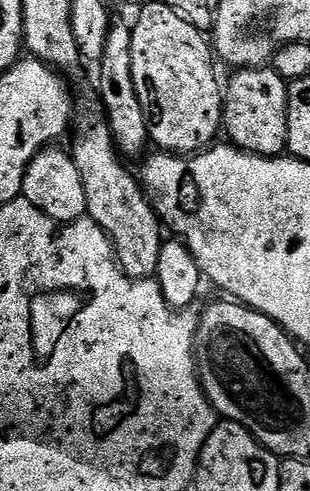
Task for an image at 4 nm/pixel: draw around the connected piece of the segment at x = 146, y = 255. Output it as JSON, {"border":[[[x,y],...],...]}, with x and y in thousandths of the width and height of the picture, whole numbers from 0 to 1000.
{"border":[[[310,198],[258,210],[255,230],[242,240],[242,273],[248,283],[229,295],[229,312],[255,342],[255,358],[268,358],[268,391],[281,397],[277,438],[297,444],[319,464],[332,464],[342,481],[365,491],[365,509],[377,517],[377,534],[390,550],[416,566],[494,566],[513,546],[513,517],[526,491],[526,452],[468,381],[400,338],[365,271],[352,259],[352,242],[332,216]]]}

